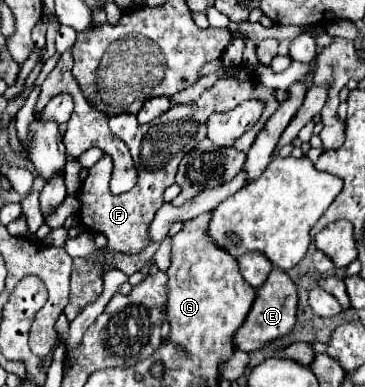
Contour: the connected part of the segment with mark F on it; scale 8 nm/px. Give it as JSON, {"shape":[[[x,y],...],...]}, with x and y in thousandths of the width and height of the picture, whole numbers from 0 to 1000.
{"shape":[[[614,194],[586,214],[586,225],[564,230],[548,245],[542,261],[477,271],[455,292],[444,292],[433,307],[422,307],[422,313],[411,313],[400,323],[378,323],[373,297],[312,297],[312,302],[301,302],[307,344],[323,349],[356,380],[362,411],[373,416],[378,473],[367,478],[362,494],[351,494],[340,504],[307,504],[307,494],[301,494],[307,416],[301,416],[296,401],[285,401],[247,437],[241,463],[225,468],[225,488],[214,499],[214,514],[225,525],[219,561],[214,561],[219,576],[236,592],[252,592],[263,602],[285,602],[296,612],[296,643],[301,649],[334,649],[334,654],[378,654],[378,649],[389,649],[405,633],[405,623],[400,623],[405,581],[411,581],[422,550],[449,525],[444,499],[455,494],[455,483],[466,483],[477,473],[488,421],[548,364],[564,359],[570,302],[581,292],[597,292],[597,287],[630,287],[630,282],[641,282],[652,266],[663,266],[674,256],[718,256],[718,261],[729,261],[729,282],[723,282],[707,323],[690,339],[668,344],[641,375],[652,390],[674,395],[685,385],[685,375],[696,370],[701,349],[712,344],[712,333],[729,323],[729,313],[767,276],[767,261],[756,256],[756,230],[740,230],[740,225],[718,220],[696,199],[663,209],[647,194]]]}

